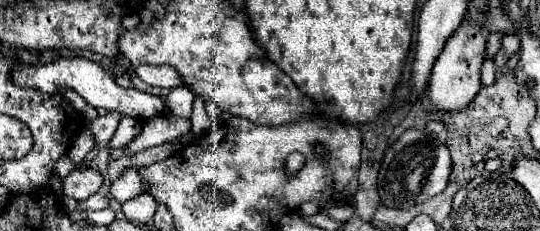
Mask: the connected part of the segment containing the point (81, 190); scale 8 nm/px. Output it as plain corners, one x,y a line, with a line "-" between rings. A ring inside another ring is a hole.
74,169
66,179
64,179
64,189
62,193
66,197
72,197
76,201
86,201
90,195
98,191
102,185
102,175
94,169

